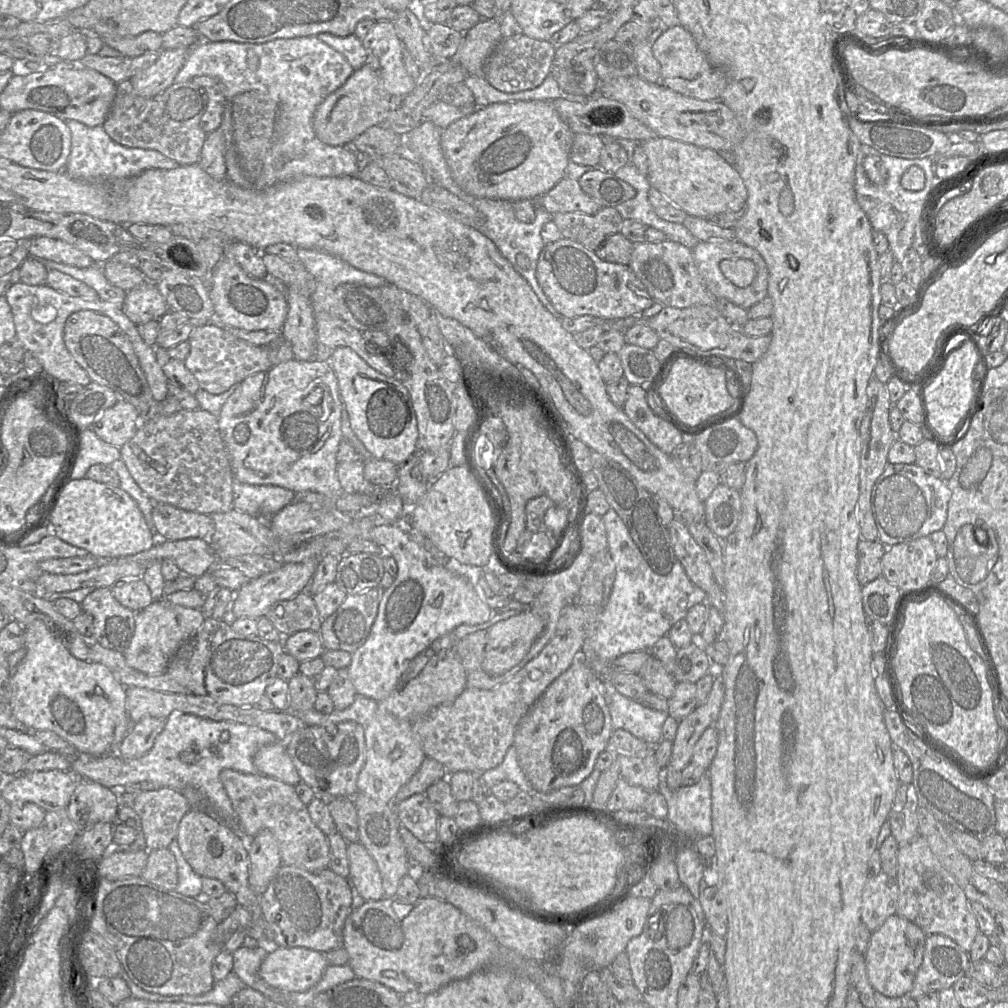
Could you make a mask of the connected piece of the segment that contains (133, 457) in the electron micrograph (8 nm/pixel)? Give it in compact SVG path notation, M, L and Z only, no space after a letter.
M181 409L172 416L151 414L143 418L136 434L120 448L120 454L133 479L155 502L208 515L233 509L234 473L230 454L221 435L218 418L206 410Z

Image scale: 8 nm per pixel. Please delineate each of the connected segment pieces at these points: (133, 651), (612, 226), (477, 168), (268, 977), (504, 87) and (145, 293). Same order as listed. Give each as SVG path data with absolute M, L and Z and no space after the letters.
M166 599L154 601L145 609L136 612L135 632L124 652L126 663L147 675L165 673L177 650L203 626L206 616L201 609L173 604Z
M601 207L594 215L558 213L552 219L563 238L576 241L592 251L596 251L608 236L620 233L623 223L615 207Z
M516 101L495 103L486 107L477 108L474 113L463 117L442 131L441 148L450 169L453 180L468 195L474 198L488 198L496 200L536 200L552 189L563 177L566 176L567 167L570 163L570 152L573 144L574 133L566 122L562 120L551 101Z
M270 947L259 968L259 976L286 994L305 992L322 978L328 966L325 954L302 947Z
M521 32L500 41L484 66L483 76L504 93L534 89L550 74L555 50L550 41L534 39Z
M145 281L126 293L122 311L136 325L160 320L168 304L155 283Z

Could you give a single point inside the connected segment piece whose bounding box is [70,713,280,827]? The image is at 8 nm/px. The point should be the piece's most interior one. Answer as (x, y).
(161, 765)

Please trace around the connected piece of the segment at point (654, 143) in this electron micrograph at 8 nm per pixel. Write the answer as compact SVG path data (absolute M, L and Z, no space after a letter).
M654 137L641 142L648 161L647 178L672 204L687 215L699 218L745 208L747 188L735 169L719 152L666 137Z

